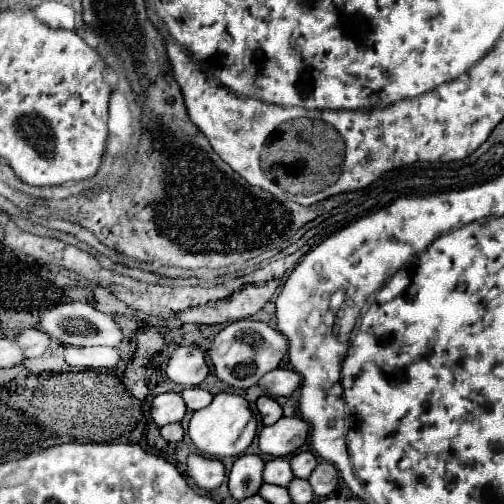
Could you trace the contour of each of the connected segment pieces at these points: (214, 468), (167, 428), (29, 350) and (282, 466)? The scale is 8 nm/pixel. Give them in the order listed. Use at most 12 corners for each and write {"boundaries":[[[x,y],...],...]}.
{"boundaries":[[[191,454],[187,474],[201,490],[225,480],[217,458]],[[181,422],[165,424],[161,436],[169,442],[183,438]],[[37,328],[23,330],[17,342],[27,358],[39,358],[51,346]],[[273,458],[265,464],[263,480],[289,486],[289,460]]]}

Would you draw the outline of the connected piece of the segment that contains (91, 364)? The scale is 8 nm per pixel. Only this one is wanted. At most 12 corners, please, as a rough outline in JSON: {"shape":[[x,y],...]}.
{"shape":[[65,348],[65,360],[77,368],[113,368],[117,348]]}

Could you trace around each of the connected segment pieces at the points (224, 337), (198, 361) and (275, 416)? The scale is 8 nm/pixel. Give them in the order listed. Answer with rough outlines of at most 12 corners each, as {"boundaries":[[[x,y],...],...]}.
{"boundaries":[[[245,318],[215,336],[219,380],[249,388],[275,370],[287,338]],[[181,346],[165,372],[191,388],[205,380],[209,366],[199,346]],[[271,396],[257,398],[257,410],[265,426],[283,416],[281,406]]]}

